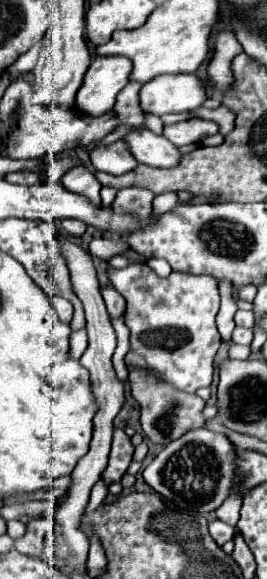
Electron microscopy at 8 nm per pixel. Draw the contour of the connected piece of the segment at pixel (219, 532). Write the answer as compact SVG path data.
M220 520L210 522L210 536L214 538L214 542L218 546L224 546L228 540L234 538L234 534L236 534L236 528L234 526L228 526L228 524L220 522Z

